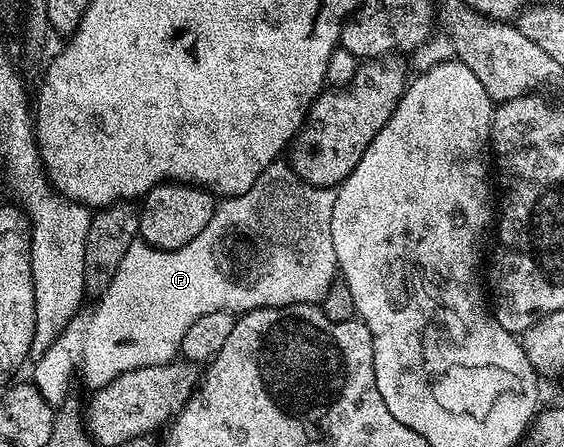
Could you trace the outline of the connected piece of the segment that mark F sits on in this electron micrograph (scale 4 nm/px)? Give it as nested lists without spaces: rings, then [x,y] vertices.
[[[279,161],[268,165],[268,169],[264,169],[264,173],[260,173],[260,177],[256,177],[252,189],[248,189],[239,195],[223,198],[215,206],[212,221],[208,221],[208,225],[204,225],[204,229],[200,229],[200,233],[196,233],[196,237],[192,237],[192,241],[188,241],[188,245],[184,245],[180,249],[165,251],[164,249],[149,247],[141,241],[128,245],[128,253],[124,253],[116,273],[110,279],[110,283],[101,288],[99,295],[102,296],[99,297],[98,304],[95,307],[88,308],[87,311],[85,309],[79,310],[71,316],[66,322],[66,327],[52,341],[52,345],[48,345],[48,349],[35,358],[38,360],[34,363],[32,382],[34,386],[40,389],[42,396],[50,404],[58,405],[58,402],[66,395],[66,386],[73,381],[74,374],[77,371],[82,374],[83,381],[90,386],[90,389],[97,389],[108,385],[114,378],[128,373],[129,370],[138,370],[142,366],[156,366],[158,363],[171,362],[179,354],[182,338],[188,333],[190,324],[213,311],[223,310],[231,313],[245,313],[255,311],[257,307],[287,307],[293,303],[321,304],[322,298],[328,293],[328,289],[334,284],[334,280],[339,274],[336,249],[332,245],[332,205],[334,204],[335,192],[329,187],[313,187],[303,176],[301,179],[298,175],[301,174],[285,162]]]

